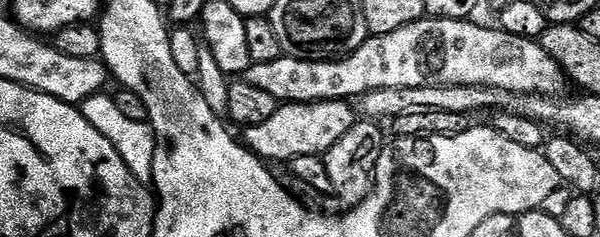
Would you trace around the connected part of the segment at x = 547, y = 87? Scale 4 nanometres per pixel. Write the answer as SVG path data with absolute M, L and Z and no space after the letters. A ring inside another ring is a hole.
M428 17L403 25L395 33L370 35L350 55L341 59L296 59L293 55L282 53L277 59L250 63L244 72L244 82L271 93L282 104L286 103L319 103L322 99L360 100L361 96L379 89L419 89L420 87L450 87L467 85L468 87L490 87L503 89L516 95L556 96L567 84L563 68L554 61L551 53L543 49L535 39L515 37L511 33L493 27L480 27L477 21L460 19L430 19Z

